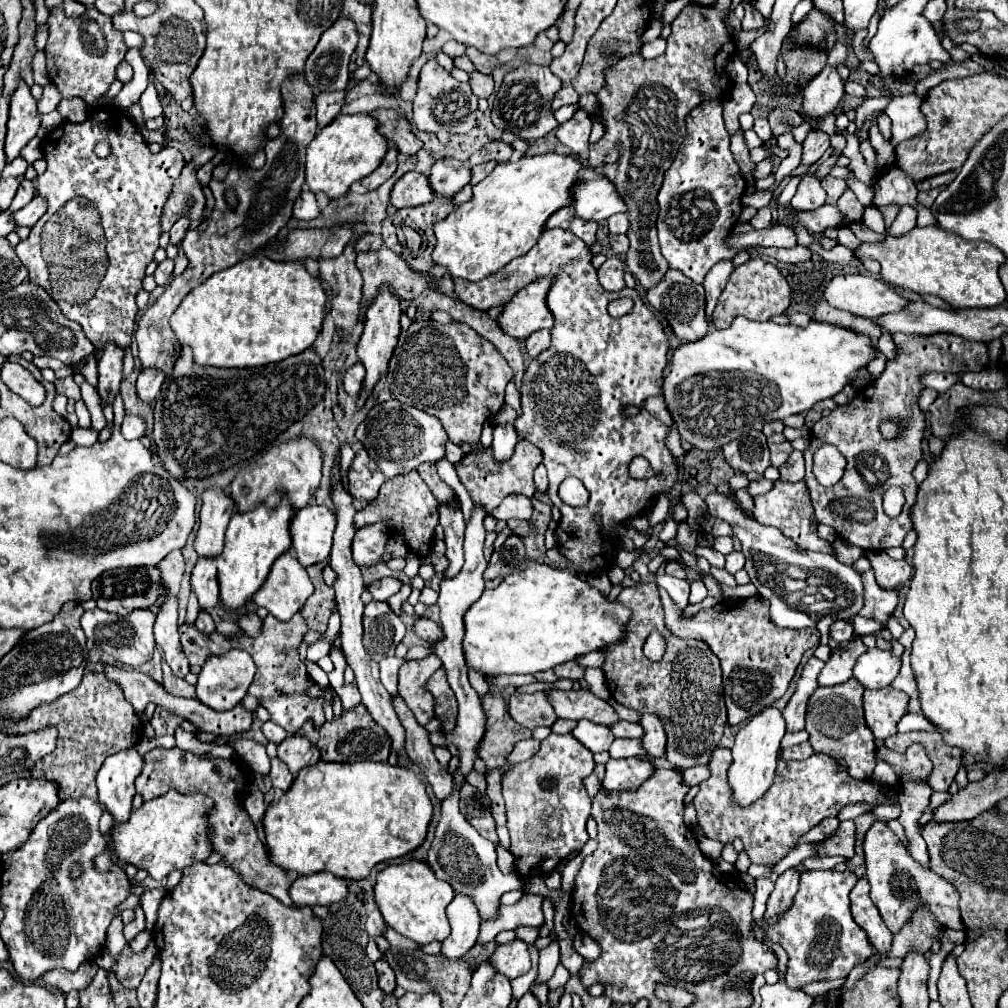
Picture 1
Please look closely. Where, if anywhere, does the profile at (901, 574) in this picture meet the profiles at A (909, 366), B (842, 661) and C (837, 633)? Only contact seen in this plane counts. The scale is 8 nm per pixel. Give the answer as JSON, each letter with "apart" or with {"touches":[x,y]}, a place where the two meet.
{"A":{"touches":[874,550]},"B":"apart","C":"apart"}

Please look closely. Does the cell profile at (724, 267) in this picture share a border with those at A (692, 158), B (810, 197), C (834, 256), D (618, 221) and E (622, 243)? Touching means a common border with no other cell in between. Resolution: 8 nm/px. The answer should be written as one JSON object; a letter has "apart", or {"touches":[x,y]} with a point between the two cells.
{"A":{"touches":[712,266]},"B":"apart","C":"apart","D":"apart","E":"apart"}

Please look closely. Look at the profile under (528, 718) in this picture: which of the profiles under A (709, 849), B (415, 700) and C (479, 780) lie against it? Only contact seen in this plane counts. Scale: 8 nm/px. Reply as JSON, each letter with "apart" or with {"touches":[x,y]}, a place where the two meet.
{"A":"apart","B":"apart","C":"apart"}

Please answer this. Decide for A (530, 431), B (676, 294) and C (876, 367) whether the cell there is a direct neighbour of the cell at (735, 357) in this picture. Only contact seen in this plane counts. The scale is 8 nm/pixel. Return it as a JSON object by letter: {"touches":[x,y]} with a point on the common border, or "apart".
{"A":{"touches":[663,378]},"B":{"touches":[698,339]},"C":{"touches":[872,359]}}

